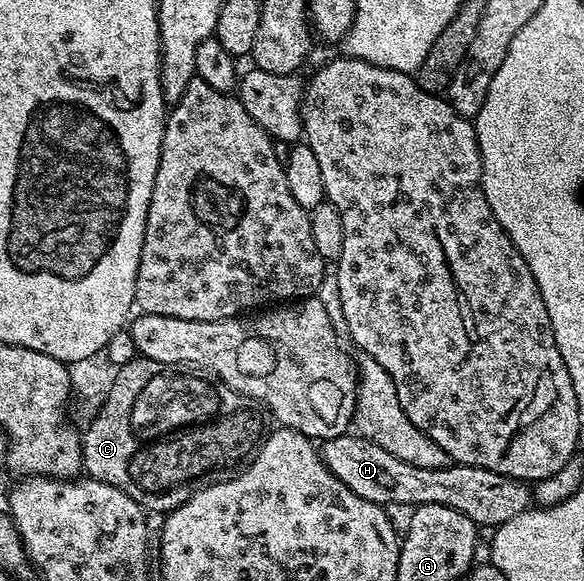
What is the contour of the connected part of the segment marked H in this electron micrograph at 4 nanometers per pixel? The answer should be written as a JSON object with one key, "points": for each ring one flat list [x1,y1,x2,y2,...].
{"points":[[347,433,325,440,320,454,326,467,357,496,382,506,398,503,415,507,420,504,442,504,464,512,479,527,493,529,526,511,532,503,531,488,523,480,504,477,478,466,450,463,437,469,423,469,393,457,382,446,357,433]]}

